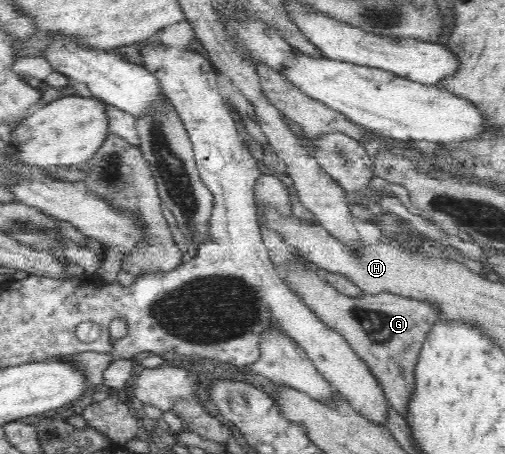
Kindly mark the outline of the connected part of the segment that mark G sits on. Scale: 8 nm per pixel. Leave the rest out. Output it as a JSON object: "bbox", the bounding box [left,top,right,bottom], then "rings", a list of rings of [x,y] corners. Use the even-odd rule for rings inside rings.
{"bbox":[260,227,438,418],"rings":[[[264,227],[260,230],[268,255],[284,281],[326,326],[337,331],[352,346],[354,353],[382,386],[389,405],[405,418],[405,407],[413,394],[413,370],[416,369],[424,340],[437,322],[438,310],[421,301],[409,300],[390,292],[348,297],[334,289],[316,270],[297,263],[293,259],[296,252],[284,243],[280,235]]]}

